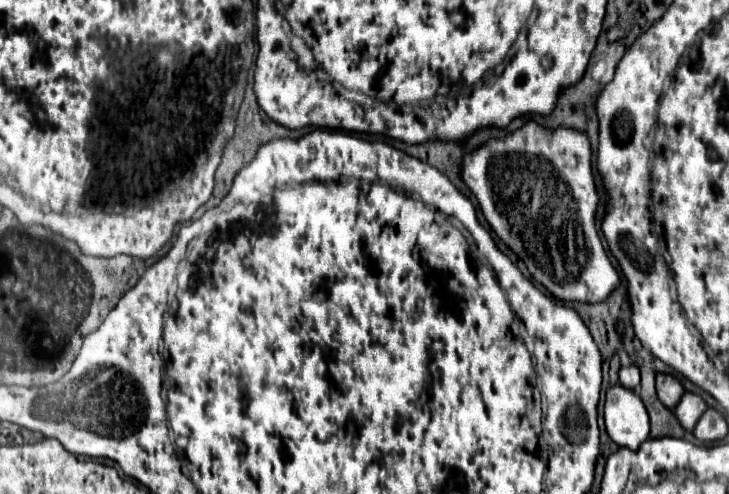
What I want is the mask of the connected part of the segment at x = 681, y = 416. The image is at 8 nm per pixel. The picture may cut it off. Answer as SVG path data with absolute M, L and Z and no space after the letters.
M684 394L682 400L678 402L678 406L674 408L674 414L680 422L680 426L688 432L692 432L692 428L696 426L696 422L700 420L700 416L704 414L706 410L706 404L700 396L696 394Z

